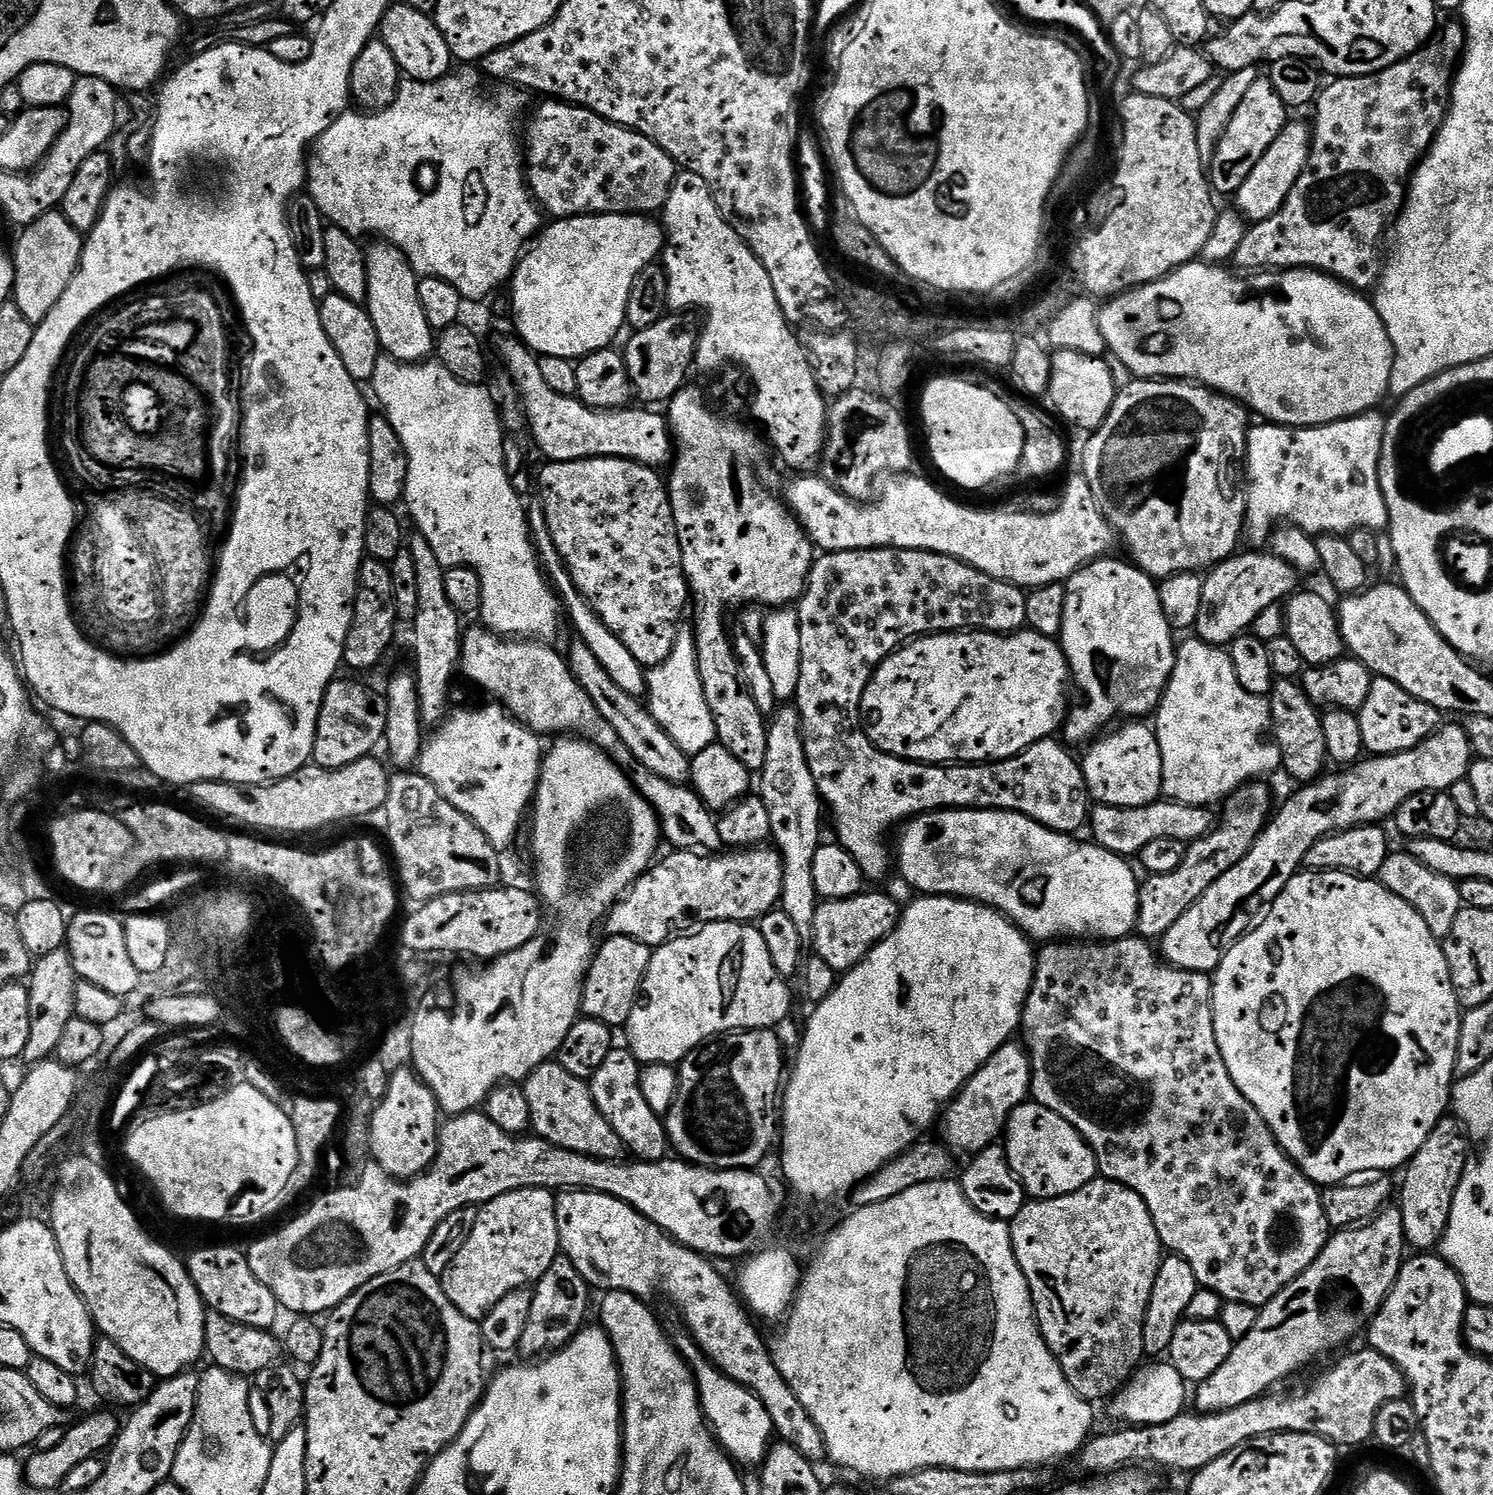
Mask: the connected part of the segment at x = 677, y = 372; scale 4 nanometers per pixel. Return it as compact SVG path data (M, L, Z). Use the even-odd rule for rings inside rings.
M665 314L654 326L646 326L646 330L641 332L633 331L632 337L628 340L628 345L622 348L624 365L628 371L628 380L632 383L633 393L637 397L641 396L649 405L656 406L656 403L667 402L673 396L677 396L680 389L685 387L686 380L684 375L688 372L688 367L691 369L696 356L696 346L700 341L700 330L702 327L699 319L688 316L692 314Z

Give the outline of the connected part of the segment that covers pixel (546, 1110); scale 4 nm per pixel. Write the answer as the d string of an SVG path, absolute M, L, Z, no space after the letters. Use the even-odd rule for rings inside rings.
M545 1062L531 1072L522 1087L530 1104L531 1131L540 1139L598 1160L614 1160L621 1155L618 1134L614 1134L610 1122L602 1118L588 1089L588 1081L574 1078L559 1062Z

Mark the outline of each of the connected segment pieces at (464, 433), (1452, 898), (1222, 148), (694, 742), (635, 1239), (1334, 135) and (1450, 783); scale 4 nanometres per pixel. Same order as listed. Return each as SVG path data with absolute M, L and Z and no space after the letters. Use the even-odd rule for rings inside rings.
M382 354L378 358L378 366L374 366L374 374L370 381L372 392L376 395L376 400L381 404L382 415L398 430L398 438L402 438L402 446L406 446L408 455L408 473L406 474L406 490L402 501L403 507L408 507L410 515L416 519L415 531L430 542L430 547L434 549L434 554L438 554L438 562L442 562L445 570L457 568L465 564L468 568L473 568L482 582L482 602L480 603L479 619L482 618L483 627L489 628L492 632L497 632L505 638L531 638L541 642L551 641L552 635L560 628L560 616L562 620L562 605L549 581L542 571L541 563L538 561L535 545L532 541L532 533L528 527L526 515L526 504L520 501L520 496L516 493L516 488L512 485L513 477L506 470L504 465L504 441L506 439L506 429L502 423L502 412L496 408L496 400L487 392L484 384L467 384L458 382L446 366L442 366L440 361L429 358L418 364L403 364L390 355Z
M1407 850L1389 851L1386 862L1382 862L1382 870L1378 877L1381 886L1390 890L1390 894L1398 894L1402 902L1410 902L1414 910L1418 910L1422 922L1426 922L1430 934L1434 934L1436 939L1443 942L1450 934L1454 926L1454 918L1458 918L1462 907L1460 902L1460 886L1457 881L1446 878L1430 866L1422 866L1418 858L1414 858Z
M1262 78L1254 82L1250 94L1242 98L1242 106L1234 110L1234 118L1230 118L1230 124L1226 126L1211 158L1210 183L1217 193L1235 194L1240 189L1242 182L1250 178L1250 170L1258 166L1262 154L1270 150L1270 142L1278 138L1289 116L1289 109L1284 107L1282 98L1278 98L1278 90L1274 90L1271 79Z
M682 630L674 642L674 650L670 650L670 658L658 666L647 669L648 690L646 703L652 717L682 746L688 757L698 755L702 750L717 743L714 718L710 714L710 706L706 706L706 694L702 694L702 678L698 678L698 662L696 661L696 638L691 631Z
M564 1190L556 1196L556 1213L558 1214L558 1238L561 1253L574 1262L574 1270L582 1274L582 1278L593 1289L600 1288L604 1292L625 1292L634 1294L640 1300L652 1302L655 1296L669 1296L674 1307L680 1311L684 1319L683 1327L688 1335L696 1339L696 1345L702 1350L704 1357L713 1364L726 1378L746 1386L766 1406L766 1414L770 1414L773 1433L783 1443L794 1446L802 1458L812 1464L819 1465L827 1457L822 1432L814 1426L814 1418L806 1414L806 1406L798 1402L798 1394L790 1390L786 1378L778 1370L770 1351L769 1341L760 1337L758 1329L752 1325L753 1317L728 1283L729 1277L723 1276L715 1263L707 1256L690 1250L668 1236L654 1222L650 1222L638 1210L634 1210L626 1202L614 1198L610 1194L589 1192L587 1190Z
M1455 23L1446 25L1444 33L1442 28L1440 41L1438 36L1435 42L1425 44L1419 52L1386 70L1365 76L1342 76L1333 79L1333 84L1323 85L1314 101L1316 117L1310 120L1312 149L1308 167L1294 182L1294 190L1290 190L1284 205L1273 216L1253 223L1245 231L1242 246L1238 246L1234 257L1237 269L1310 268L1343 280L1349 288L1375 289L1382 271L1380 243L1384 231L1389 231L1390 218L1403 209L1406 185L1448 115L1452 82L1466 43L1463 23Z
M1445 723L1443 726L1437 728L1435 734L1430 738L1426 738L1418 746L1414 746L1410 750L1405 752L1399 752L1393 756L1372 756L1371 758L1364 758L1359 761L1355 766L1349 767L1341 776L1328 776L1316 780L1313 783L1305 783L1303 786L1297 787L1297 792L1285 802L1284 805L1275 809L1274 815L1269 819L1266 827L1260 832L1259 838L1254 842L1254 846L1246 854L1246 858L1242 858L1233 866L1230 870L1226 870L1226 874L1222 874L1222 878L1218 878L1213 882L1210 887L1202 894L1202 898L1198 902L1194 902L1194 906L1190 906L1190 910L1186 910L1186 914L1182 914L1182 918L1178 918L1178 922L1174 922L1174 926L1170 926L1170 930L1159 941L1158 948L1162 953L1163 959L1167 963L1172 964L1175 968L1181 968L1182 970L1190 970L1191 972L1206 972L1209 974L1215 973L1216 967L1222 962L1222 958L1228 951L1236 945L1236 941L1249 931L1250 924L1247 924L1247 920L1259 910L1265 906L1270 906L1275 900L1280 897L1282 890L1290 882L1290 878L1294 878L1296 873L1301 871L1304 859L1306 858L1306 850L1310 850L1310 846L1314 846L1314 842L1318 842L1323 836L1330 836L1334 832L1345 832L1347 828L1357 828L1363 824L1380 824L1384 822L1384 819L1395 817L1398 806L1402 806L1402 802L1406 802L1406 798L1410 798L1414 794L1419 792L1446 792L1451 790L1454 786L1454 782L1465 779L1468 775L1468 767L1472 765L1474 759L1474 753L1470 742L1468 741L1467 731L1463 727L1460 728L1456 724Z

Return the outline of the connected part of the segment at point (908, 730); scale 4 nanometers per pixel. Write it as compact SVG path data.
M979 630L925 634L897 648L876 667L876 673L870 678L862 694L860 719L864 733L870 738L870 742L892 756L900 756L903 760L915 760L917 764L983 764L1016 756L1022 750L1029 748L1031 744L1055 737L1061 731L1070 711L1068 684L1070 688L1068 659L1064 657L1064 649L1051 636L1043 636L1031 630L1021 630L1011 634Z

